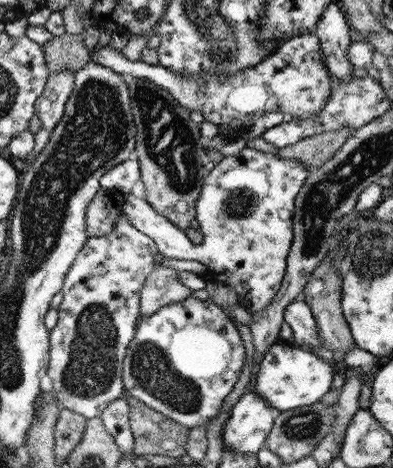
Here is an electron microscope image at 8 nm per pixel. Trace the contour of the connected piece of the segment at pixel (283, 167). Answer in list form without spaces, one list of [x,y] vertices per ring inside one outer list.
[[[245,147],[238,155],[223,157],[213,170],[204,176],[204,183],[196,202],[196,219],[204,236],[203,242],[199,245],[189,242],[165,242],[166,218],[155,212],[146,200],[131,193],[124,196],[122,214],[128,216],[135,228],[146,233],[151,240],[156,240],[163,258],[193,260],[205,265],[207,271],[215,275],[215,279],[235,290],[239,303],[245,306],[251,315],[257,315],[257,312],[263,311],[281,290],[281,282],[286,274],[286,258],[291,252],[293,242],[294,200],[310,172],[311,169],[298,160],[279,158],[273,153],[263,153],[250,147]]]

